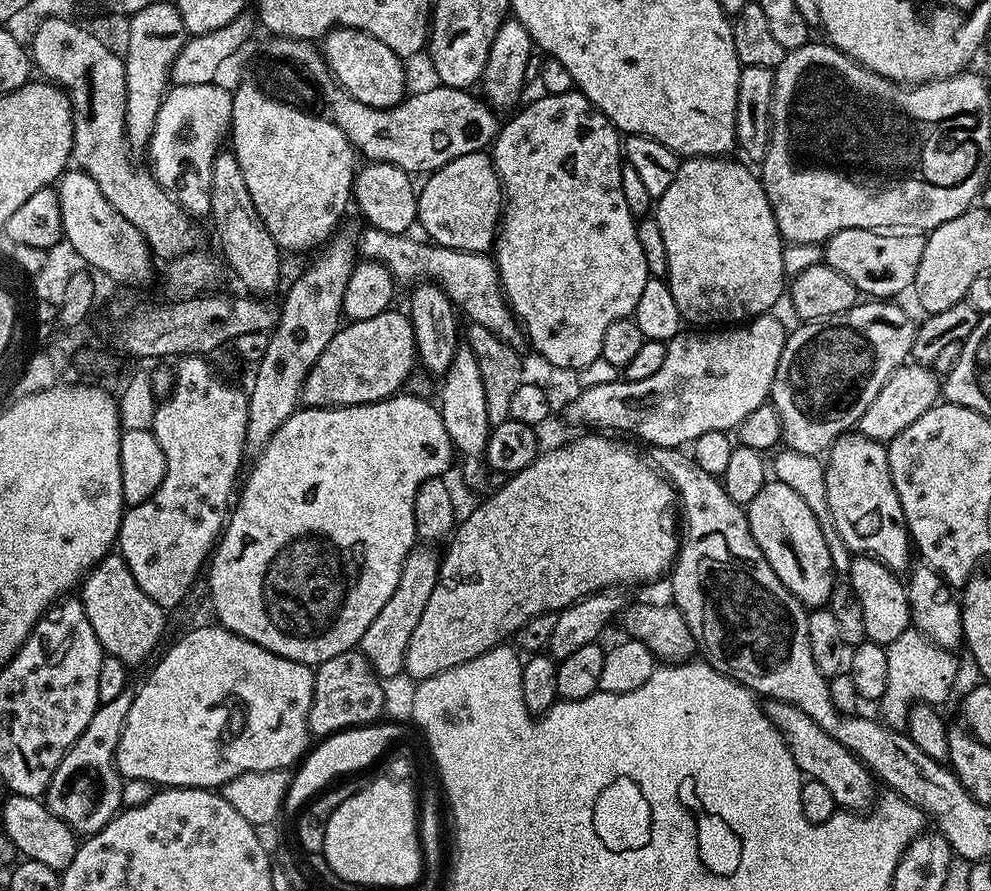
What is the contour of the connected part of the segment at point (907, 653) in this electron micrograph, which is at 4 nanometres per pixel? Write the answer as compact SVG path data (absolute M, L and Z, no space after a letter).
M915 627L906 631L886 646L887 654L887 686L879 703L881 719L889 727L900 730L907 725L908 712L914 703L928 703L937 706L949 696L956 676L958 662L949 649L939 647L925 638Z

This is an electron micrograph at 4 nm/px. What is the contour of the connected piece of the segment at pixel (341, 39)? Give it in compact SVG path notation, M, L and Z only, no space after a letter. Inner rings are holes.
M333 28L324 36L322 51L333 80L340 87L346 89L358 102L366 102L366 106L374 106L375 108L392 108L404 99L406 95L404 83L408 80L407 74L404 73L405 61L398 54L394 54L394 50L390 50L390 46L386 46L386 42L378 42L378 38L374 38L362 30Z

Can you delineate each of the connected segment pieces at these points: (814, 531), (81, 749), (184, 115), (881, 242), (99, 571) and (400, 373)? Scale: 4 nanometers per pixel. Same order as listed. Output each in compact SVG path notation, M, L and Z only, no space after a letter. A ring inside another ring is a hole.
M772 478L764 483L762 490L758 490L757 496L746 505L746 511L750 534L754 538L758 550L762 550L766 562L770 562L770 566L782 582L782 586L786 586L786 590L790 590L790 594L794 594L794 598L798 598L801 604L809 609L827 605L834 585L830 551L829 547L826 546L826 538L823 537L823 528L819 524L818 518L802 500L801 495L796 494L789 486Z
M131 691L123 692L118 698L114 698L114 702L106 702L96 709L94 718L90 718L90 726L86 726L86 730L82 730L79 738L72 743L48 783L46 800L52 812L59 820L68 823L77 834L97 832L106 827L113 816L121 811L124 780L115 765L116 747L122 734L122 726L126 726L126 714L130 714L132 698ZM83 772L92 772L96 784L89 786L88 796L68 796L68 787L71 786L72 780L78 779Z
M219 84L169 87L162 97L148 147L148 166L155 180L176 197L185 212L196 218L210 214L213 162L232 124L232 92Z
M855 228L854 230L838 230L822 245L822 260L838 274L850 278L850 282L856 288L857 293L868 298L896 298L899 292L908 292L912 287L914 278L918 274L918 262L922 262L922 250L925 237L915 231L908 230L903 234L893 234L888 230L874 228Z
M109 554L101 558L99 564L84 577L79 592L78 599L84 605L86 618L90 618L90 626L94 626L94 634L98 634L98 642L107 655L129 666L153 659L152 651L164 636L166 612L148 597L138 582L134 582L134 574L130 574L120 555Z
M389 310L374 318L345 323L330 338L330 346L322 350L318 362L310 370L301 401L310 408L345 408L359 404L377 404L397 395L408 380L418 357L412 321L403 311Z

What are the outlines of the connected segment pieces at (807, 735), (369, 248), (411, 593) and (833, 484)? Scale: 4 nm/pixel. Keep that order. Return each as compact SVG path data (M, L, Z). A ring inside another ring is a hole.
M768 700L762 711L784 735L784 741L801 773L807 779L822 782L822 786L829 788L837 809L860 814L873 807L878 796L874 777L855 754L842 746L842 742L830 738L830 734L826 734L826 730L822 730L822 726L818 726L818 722L814 722L807 714L802 714L798 706L790 706L781 700Z
M371 226L365 227L365 232L364 233L359 233L358 236L358 252L361 257L370 259L370 260L376 260L379 264L382 266L386 266L387 270L391 275L393 276L393 279L395 281L400 281L402 282L410 282L409 284L416 284L422 281L430 281L431 283L436 283L439 285L441 289L443 289L444 293L447 294L449 298L451 298L453 305L464 315L468 315L469 317L467 318L471 323L477 324L478 326L486 326L486 330L490 330L497 336L498 338L502 338L505 340L507 344L516 346L519 345L519 340L522 340L522 329L516 319L515 316L512 314L512 309L507 306L507 300L504 297L504 294L500 288L500 277L497 274L497 268L495 261L489 256L486 255L485 253L478 253L478 252L468 252L468 251L456 251L453 248L446 248L442 247L440 245L434 245L430 242L421 240L422 242L418 240L414 240L409 236L409 235L401 235L401 234L394 234L394 233L384 233L380 229L373 228Z
M420 542L410 550L410 554L406 554L406 562L402 564L402 575L398 578L398 586L394 586L394 594L390 594L390 602L386 602L386 606L382 606L382 610L378 610L378 618L374 618L374 622L370 622L370 627L366 629L366 634L362 634L360 639L358 651L368 659L370 666L376 671L376 675L381 678L401 675L404 672L406 646L410 646L410 637L414 634L422 614L426 611L426 602L430 602L430 594L434 594L434 586L440 577L442 556L439 551L435 552L432 548L435 547Z
M849 430L838 437L828 449L824 470L826 502L829 503L830 515L834 518L846 547L856 556L869 556L882 562L890 571L903 573L903 568L909 567L910 537L908 523L902 514L902 502L898 502L898 490L894 490L894 482L890 478L887 447L881 441L866 438L858 430Z

